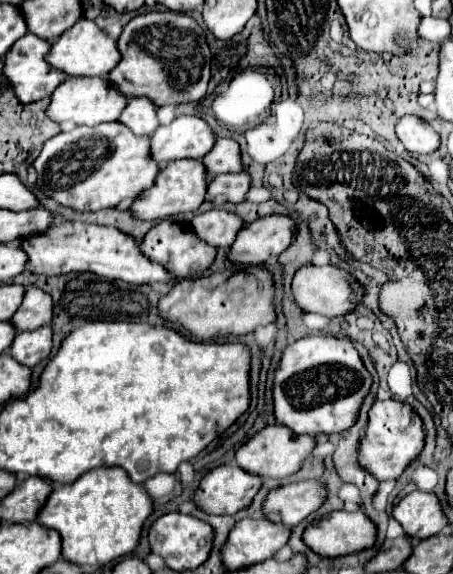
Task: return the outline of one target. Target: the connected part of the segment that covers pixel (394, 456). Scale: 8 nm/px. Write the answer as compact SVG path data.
M398 400L374 402L374 406L370 408L366 436L360 442L360 464L364 464L364 468L368 468L368 472L372 472L372 476L376 476L378 480L400 478L410 462L422 452L424 442L424 422L410 404Z

